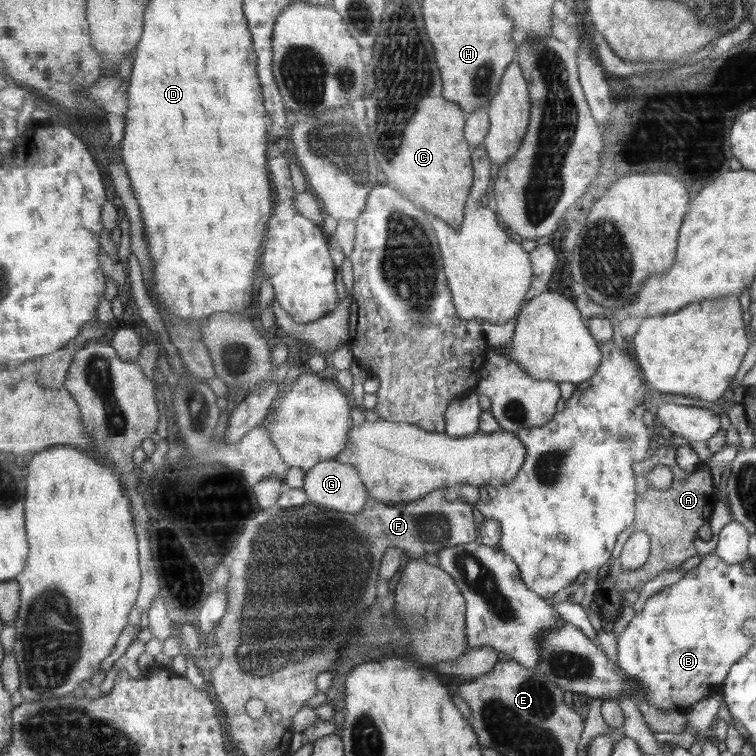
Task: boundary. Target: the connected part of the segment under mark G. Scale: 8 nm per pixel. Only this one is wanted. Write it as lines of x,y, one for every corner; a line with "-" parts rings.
335,459
320,462
319,465
306,472
304,489
310,502
315,506
320,505
337,512
359,514
363,512
366,502
370,497
368,487
361,478
355,466
344,464

